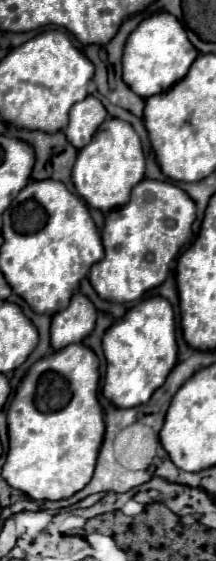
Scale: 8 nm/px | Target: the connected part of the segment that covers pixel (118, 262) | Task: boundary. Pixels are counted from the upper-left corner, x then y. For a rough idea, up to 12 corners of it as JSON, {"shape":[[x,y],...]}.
{"shape":[[144,178],[102,228],[98,296],[136,302],[192,238],[192,198]]}

